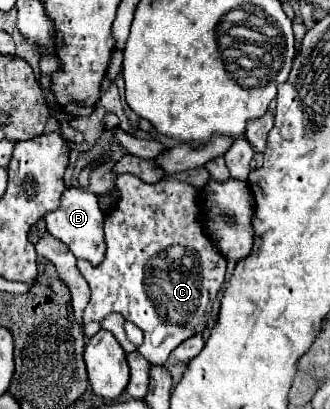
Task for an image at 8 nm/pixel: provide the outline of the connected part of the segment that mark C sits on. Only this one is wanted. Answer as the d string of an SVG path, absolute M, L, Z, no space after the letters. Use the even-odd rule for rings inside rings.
M121 174L115 180L121 198L117 208L105 218L105 260L99 266L93 266L87 260L77 260L79 272L89 282L91 300L83 312L83 324L101 322L107 314L119 312L125 320L131 320L145 334L143 344L137 348L151 364L163 366L169 354L187 338L203 334L211 306L225 282L225 258L211 246L211 240L201 228L201 204L199 190L193 186L163 178L155 184L147 184L133 174ZM181 258L191 258L191 268L181 264Z

